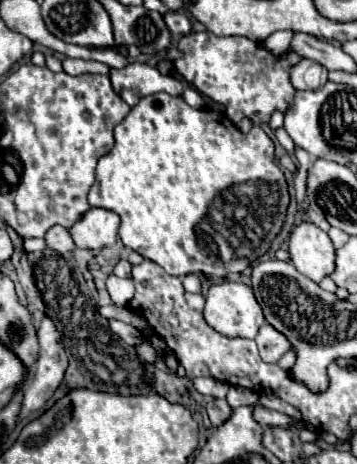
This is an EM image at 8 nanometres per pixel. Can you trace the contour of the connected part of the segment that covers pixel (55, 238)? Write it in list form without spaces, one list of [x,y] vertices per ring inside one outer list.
[[[54,225],[52,229],[48,229],[46,235],[44,235],[44,241],[46,241],[46,247],[56,251],[56,253],[66,253],[66,251],[74,251],[76,249],[68,229],[64,229],[60,225]]]

